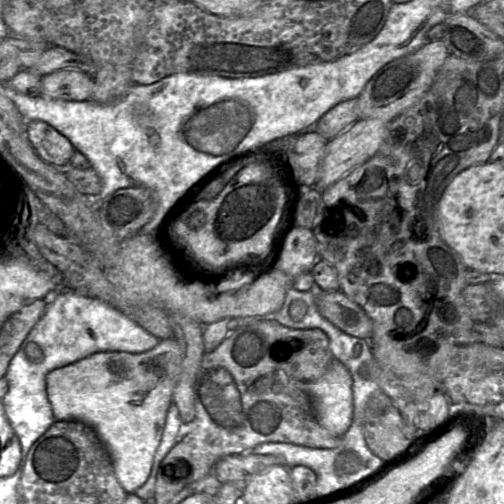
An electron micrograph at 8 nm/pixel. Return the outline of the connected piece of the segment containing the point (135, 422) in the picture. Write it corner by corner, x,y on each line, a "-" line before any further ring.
170,337
146,352
93,353
52,370
46,377
55,419
78,420
95,430
110,455
118,481
128,494
135,493
151,474
183,359
183,343

